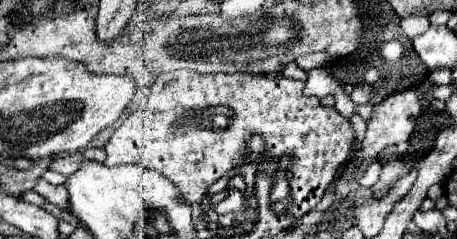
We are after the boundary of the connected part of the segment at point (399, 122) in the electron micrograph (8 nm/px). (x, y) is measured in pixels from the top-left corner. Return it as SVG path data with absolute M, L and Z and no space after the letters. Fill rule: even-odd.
M413 88L387 96L375 104L375 114L367 122L367 136L357 144L355 152L361 156L377 156L387 146L407 142L419 114L421 104Z

